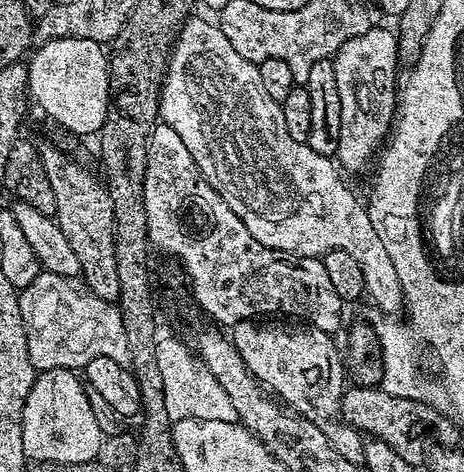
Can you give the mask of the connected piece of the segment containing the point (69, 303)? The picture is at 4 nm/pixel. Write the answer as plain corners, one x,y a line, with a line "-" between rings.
39,272
36,280
20,291
18,299
28,336
28,360
32,360
35,371
64,368
78,372
96,360
96,356
108,356
108,360
129,367
124,320
115,303
87,293
73,278
49,272

